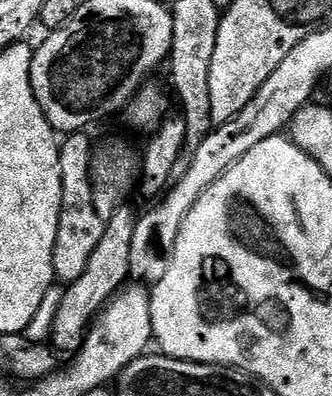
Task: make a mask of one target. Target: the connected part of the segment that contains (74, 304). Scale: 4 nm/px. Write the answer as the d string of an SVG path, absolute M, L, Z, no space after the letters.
M128 206L120 208L112 218L106 221L104 233L98 241L98 247L90 257L90 263L73 284L64 289L64 297L58 306L58 315L54 318L54 330L50 344L57 353L75 354L80 351L84 335L92 326L93 320L100 314L101 308L116 295L130 278L130 242L134 242L137 213L132 213Z

